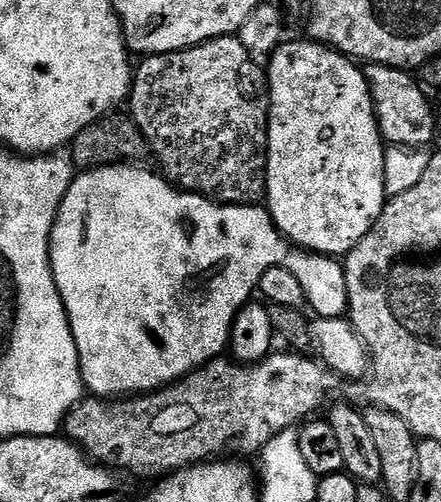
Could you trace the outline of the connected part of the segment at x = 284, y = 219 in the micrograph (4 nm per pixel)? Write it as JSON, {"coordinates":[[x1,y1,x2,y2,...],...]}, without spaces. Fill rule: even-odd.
{"coordinates":[[284,41,265,68,267,92,271,95,267,117,265,209,279,233,292,246,313,254,346,256,372,230,388,201,385,192,387,150,379,135,366,73,346,54,321,42,306,41]]}

